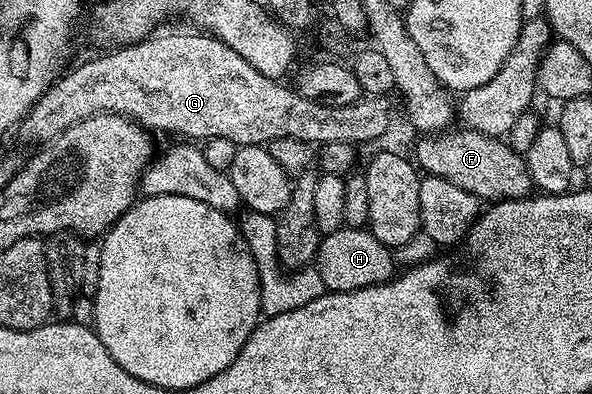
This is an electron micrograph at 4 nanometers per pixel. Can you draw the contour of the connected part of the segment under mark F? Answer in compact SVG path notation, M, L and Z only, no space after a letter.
M462 127L461 132L446 130L425 134L414 146L412 155L422 173L445 178L463 191L477 195L482 202L523 200L534 191L533 179L525 165L524 155L517 153L504 139L474 132Z

